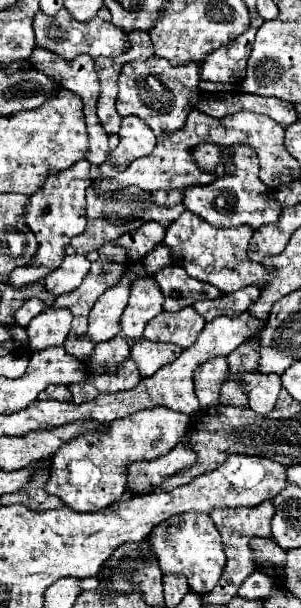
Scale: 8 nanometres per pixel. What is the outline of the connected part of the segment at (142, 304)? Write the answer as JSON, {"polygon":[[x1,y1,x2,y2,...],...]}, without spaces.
{"polygon":[[148,276,148,278,136,280,132,284,132,294,130,294,128,306,120,318,122,334,132,340,140,340,144,326,156,314,162,312,162,302,164,302,164,296,154,278]]}

